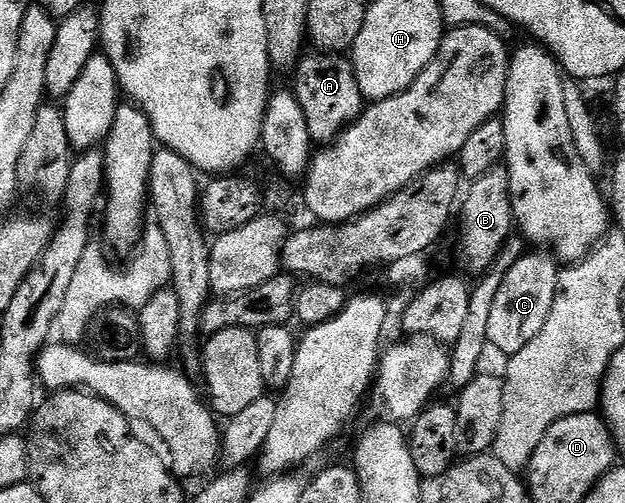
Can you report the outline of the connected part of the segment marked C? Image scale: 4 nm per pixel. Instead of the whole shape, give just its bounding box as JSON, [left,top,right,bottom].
[487,249,558,357]

